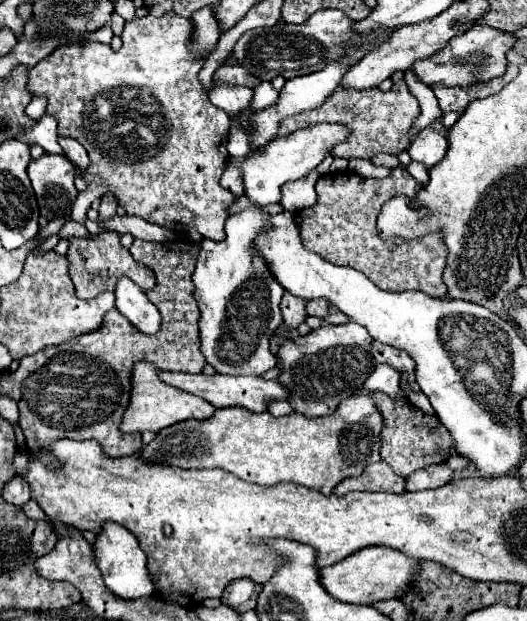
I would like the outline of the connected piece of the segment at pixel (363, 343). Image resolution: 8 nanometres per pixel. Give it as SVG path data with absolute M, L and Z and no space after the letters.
M353 321L345 325L321 325L305 337L285 341L277 357L283 367L279 383L289 389L289 403L297 413L307 417L331 415L337 405L349 397L349 389L359 389L377 365L385 363L405 375L413 375L415 371L415 361L405 351L371 339L371 335L367 335L367 329Z

